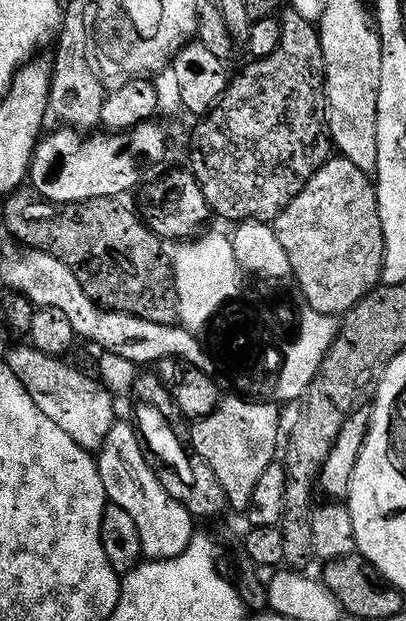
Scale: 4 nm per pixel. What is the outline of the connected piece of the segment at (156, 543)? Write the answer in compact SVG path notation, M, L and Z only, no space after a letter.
M115 420L101 449L97 450L96 460L109 504L124 507L124 511L128 511L128 515L132 515L132 520L136 522L143 558L152 561L168 559L188 547L190 538L196 533L195 518L180 503L176 503L176 499L172 499L168 491L164 491L152 467L148 467L146 457L142 454L138 430L129 420Z

